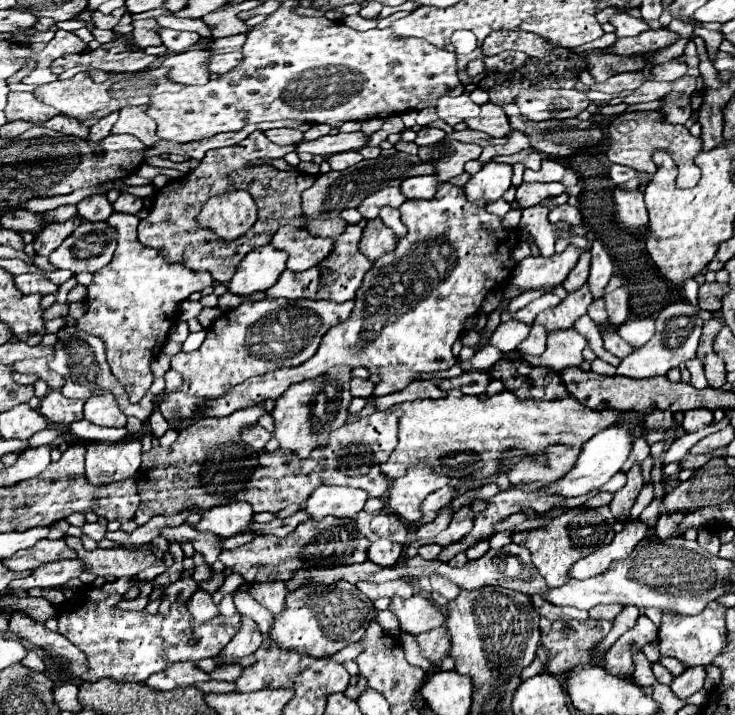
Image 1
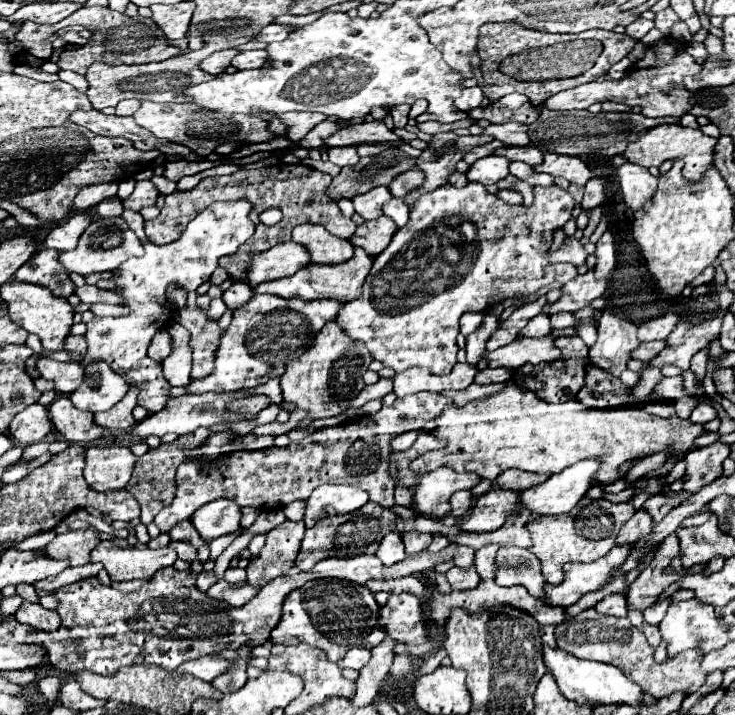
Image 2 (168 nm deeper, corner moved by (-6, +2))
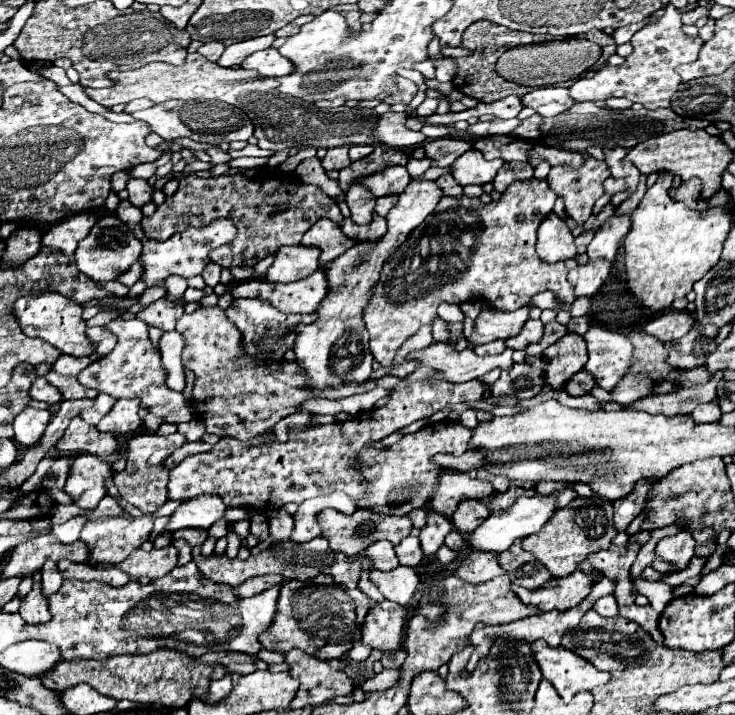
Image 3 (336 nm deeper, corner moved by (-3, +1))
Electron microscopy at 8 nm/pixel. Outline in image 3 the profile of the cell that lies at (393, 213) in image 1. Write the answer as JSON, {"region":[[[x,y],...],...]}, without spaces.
{"region":[[[382,196],[382,198],[378,198],[376,200],[376,212],[380,214],[380,216],[386,216],[394,206],[396,206],[396,198],[398,196]]]}

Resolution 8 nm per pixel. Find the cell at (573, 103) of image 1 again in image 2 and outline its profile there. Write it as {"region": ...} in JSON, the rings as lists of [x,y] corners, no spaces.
{"region":[[[671,7],[655,13],[655,27],[663,33],[663,39],[655,45],[651,45],[647,49],[645,59],[639,61],[639,65],[635,69],[631,69],[631,73],[627,73],[623,79],[597,79],[585,85],[579,85],[575,89],[567,89],[561,91],[553,97],[549,97],[543,105],[551,111],[573,111],[573,109],[589,109],[593,103],[603,103],[605,101],[613,101],[615,103],[625,103],[629,107],[639,105],[645,107],[649,103],[651,97],[655,97],[657,101],[657,117],[677,117],[681,119],[681,115],[689,113],[691,103],[689,97],[691,93],[685,89],[683,85],[683,77],[685,75],[697,75],[701,65],[685,53],[685,45],[671,39],[669,37],[669,27],[673,23],[677,23],[679,17],[673,13]]]}

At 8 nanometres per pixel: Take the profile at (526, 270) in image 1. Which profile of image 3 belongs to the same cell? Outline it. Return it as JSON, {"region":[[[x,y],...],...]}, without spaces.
{"region":[[[548,214],[544,222],[540,224],[538,230],[538,244],[536,250],[544,262],[558,262],[558,260],[568,260],[576,258],[576,244],[574,236],[564,224],[564,220],[558,214]]]}

